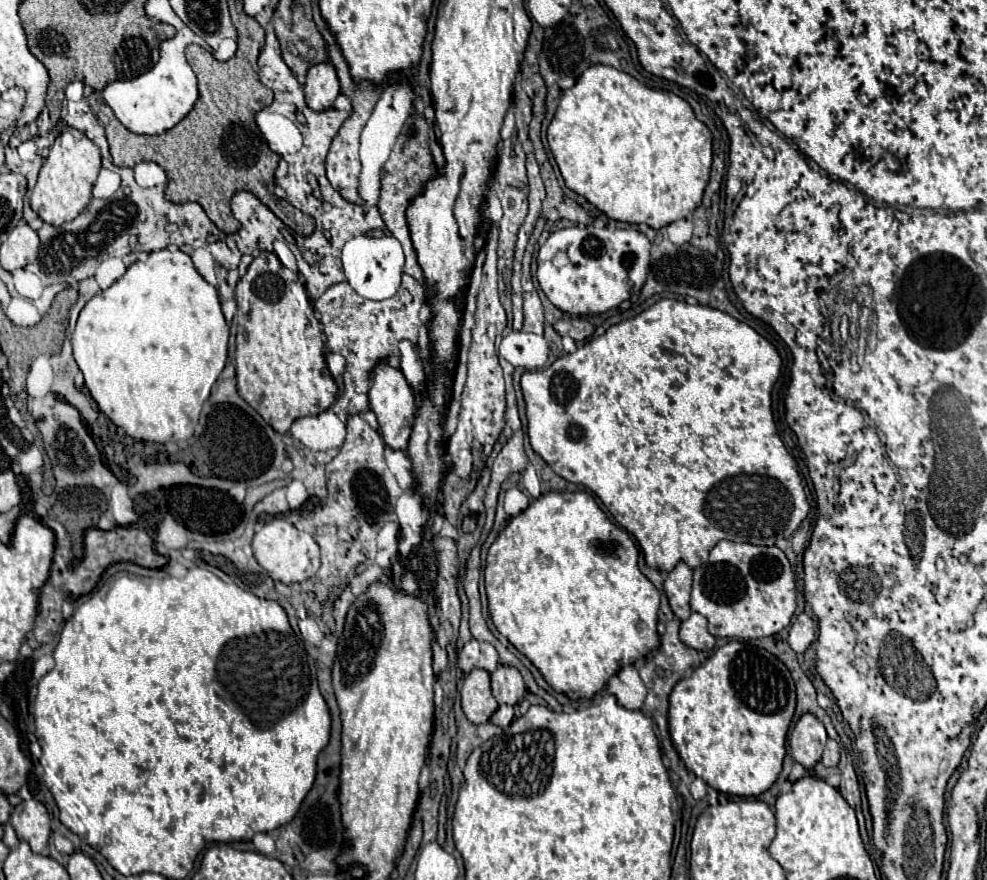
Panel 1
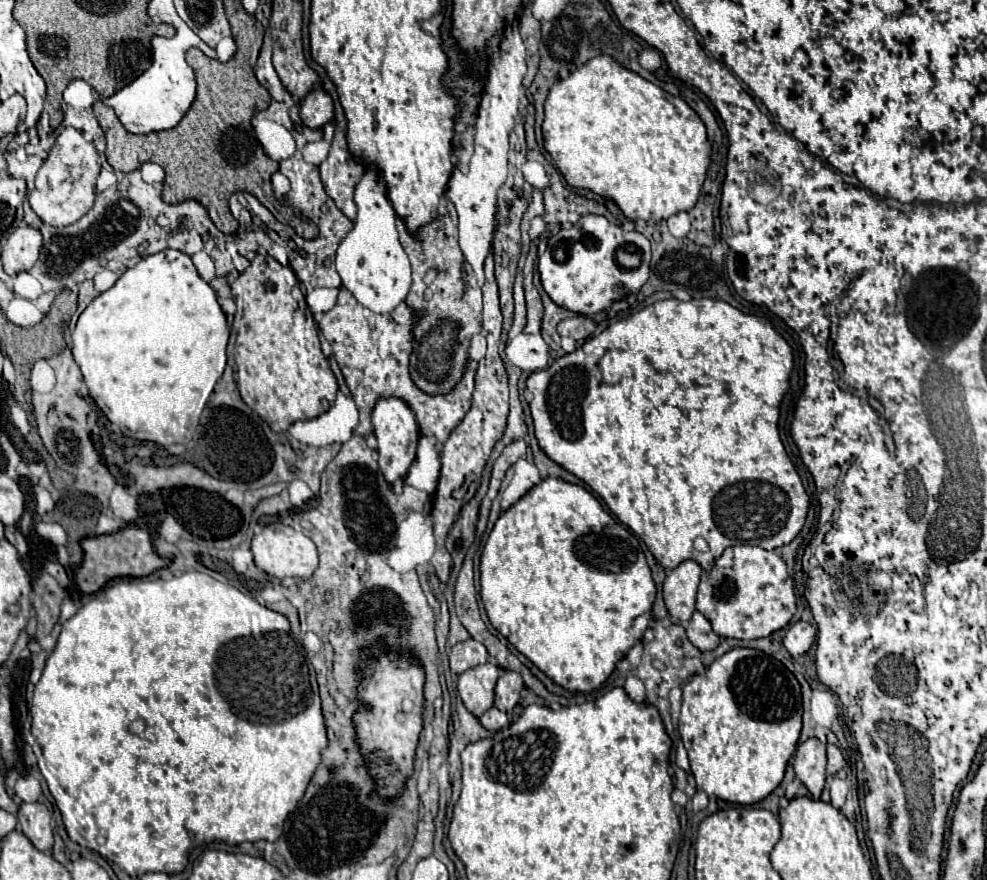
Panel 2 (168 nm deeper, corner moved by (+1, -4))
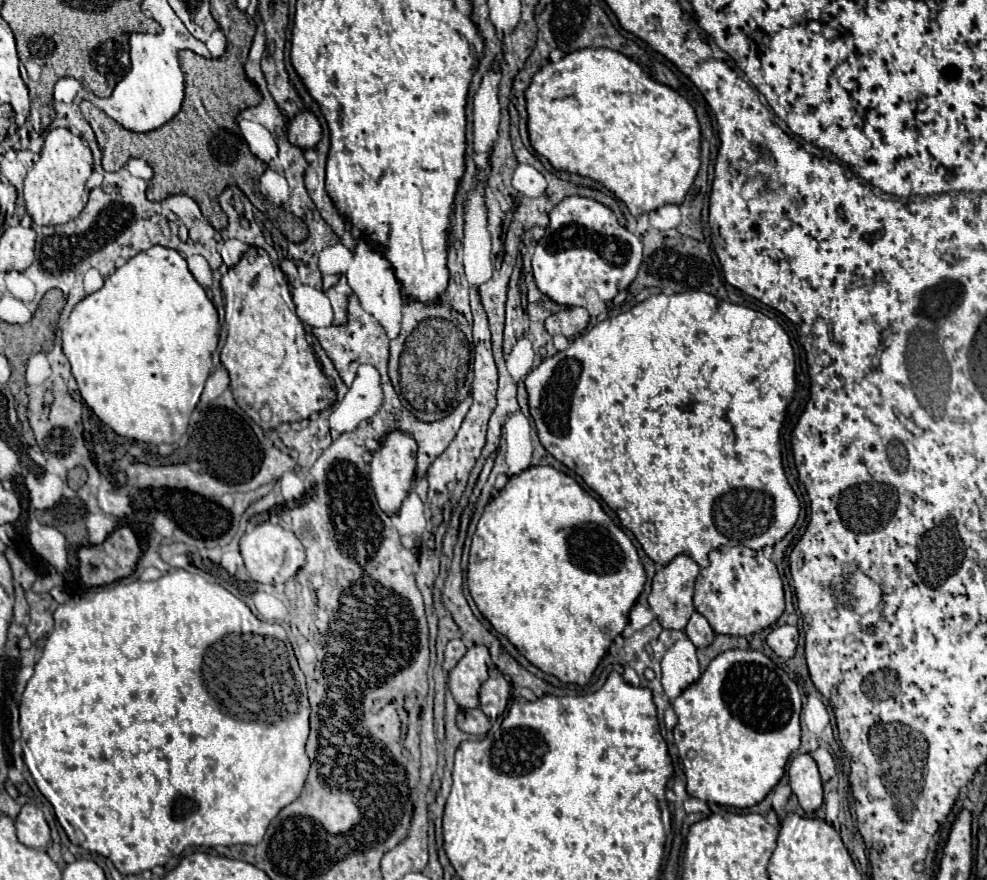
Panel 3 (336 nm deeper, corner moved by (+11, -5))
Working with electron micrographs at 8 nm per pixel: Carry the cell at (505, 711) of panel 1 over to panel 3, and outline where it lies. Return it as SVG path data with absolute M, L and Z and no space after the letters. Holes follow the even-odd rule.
M480 708L460 710L456 716L456 722L458 722L460 730L464 730L468 734L476 734L476 736L484 736L490 730L490 720Z

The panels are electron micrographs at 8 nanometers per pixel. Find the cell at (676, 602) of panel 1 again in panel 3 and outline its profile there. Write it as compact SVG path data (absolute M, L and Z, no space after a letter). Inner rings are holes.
M676 556L670 564L666 564L664 568L656 570L656 576L652 580L652 592L648 596L648 604L652 608L652 612L656 614L658 622L662 628L668 630L684 630L688 618L694 612L694 604L692 604L692 594L694 594L694 582L698 576L700 566L690 558L690 556Z

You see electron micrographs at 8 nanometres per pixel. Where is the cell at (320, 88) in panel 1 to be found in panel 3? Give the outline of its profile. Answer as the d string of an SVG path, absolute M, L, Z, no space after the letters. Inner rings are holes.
M302 110L288 124L288 140L298 148L314 148L320 136L320 122L310 110Z

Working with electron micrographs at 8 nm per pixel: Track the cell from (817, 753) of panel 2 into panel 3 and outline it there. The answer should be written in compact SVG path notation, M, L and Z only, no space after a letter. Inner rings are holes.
M810 754L794 756L788 768L788 778L800 806L808 814L818 810L822 804L822 780L814 758Z

